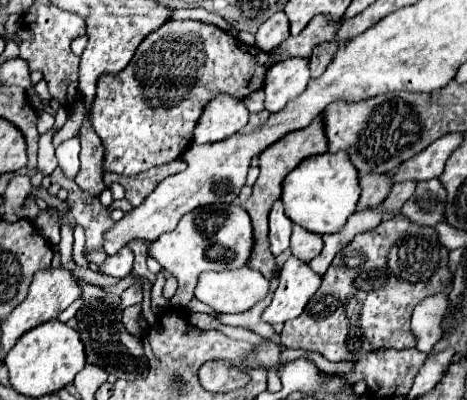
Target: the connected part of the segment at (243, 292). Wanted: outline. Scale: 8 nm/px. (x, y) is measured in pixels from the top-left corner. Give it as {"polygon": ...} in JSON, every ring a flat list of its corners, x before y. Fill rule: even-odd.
{"polygon":[[240,267,220,273,200,273,194,295,216,313,242,313,264,299,268,289,270,283,262,273,252,271,250,267]]}

